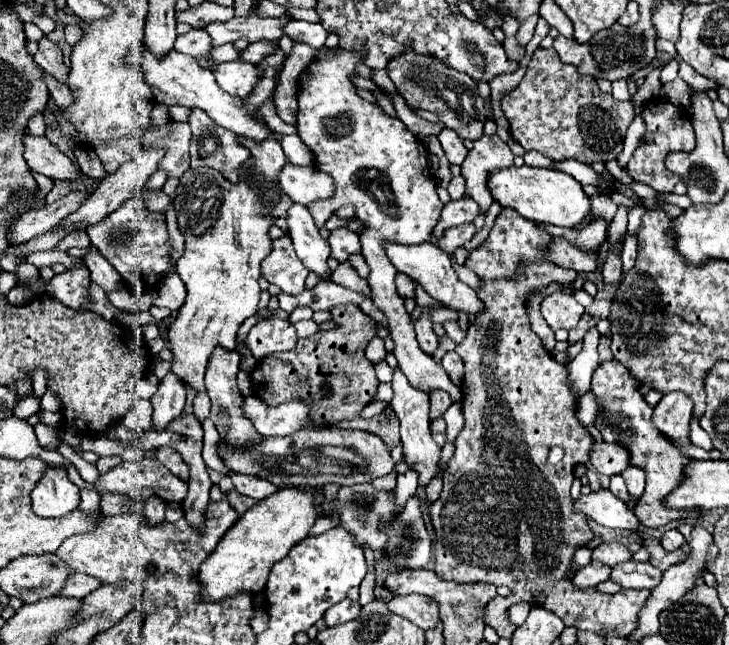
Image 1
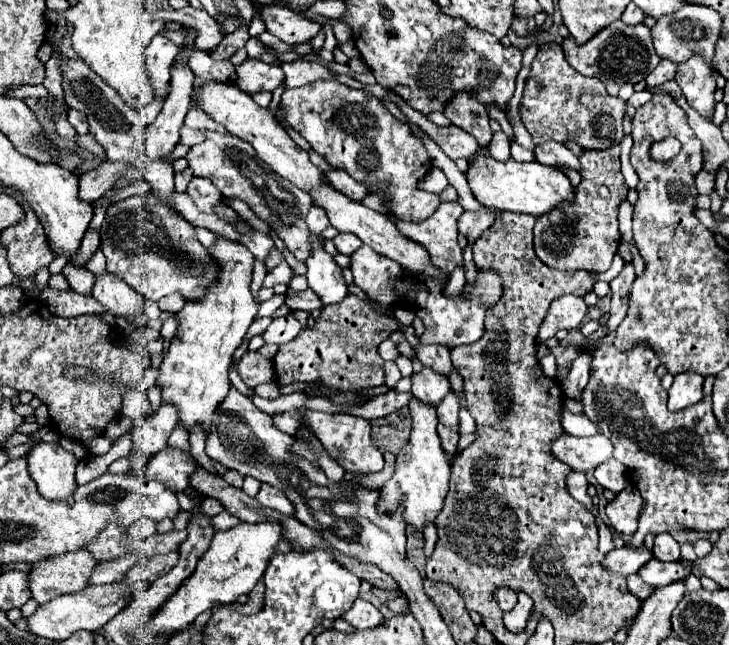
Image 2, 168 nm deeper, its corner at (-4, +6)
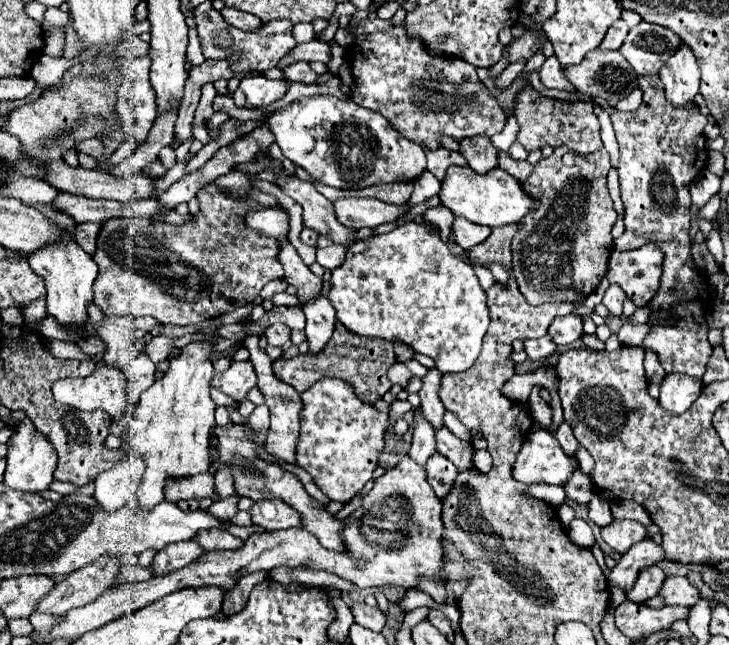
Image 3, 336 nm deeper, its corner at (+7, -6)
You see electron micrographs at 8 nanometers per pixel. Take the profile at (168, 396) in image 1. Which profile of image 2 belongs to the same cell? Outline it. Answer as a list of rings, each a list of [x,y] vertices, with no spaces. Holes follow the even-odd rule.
[[[162,404],[154,412],[154,416],[146,418],[140,426],[136,426],[136,430],[132,432],[132,472],[136,472],[138,476],[144,474],[146,462],[156,452],[166,448],[166,440],[170,432],[176,428],[176,424],[176,408],[172,408],[172,404]]]

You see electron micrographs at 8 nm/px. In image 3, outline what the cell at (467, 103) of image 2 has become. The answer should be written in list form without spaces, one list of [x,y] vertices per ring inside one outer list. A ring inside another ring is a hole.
[[[475,136],[465,138],[459,142],[459,152],[465,156],[467,164],[477,172],[485,174],[499,166],[499,150],[493,146],[493,142],[487,136]]]

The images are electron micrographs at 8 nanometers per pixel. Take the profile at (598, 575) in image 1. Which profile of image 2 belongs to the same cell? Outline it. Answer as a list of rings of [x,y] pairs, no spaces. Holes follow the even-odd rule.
[[[642,546],[638,550],[632,550],[632,548],[620,548],[620,550],[610,550],[602,564],[604,568],[608,568],[608,572],[612,574],[622,574],[622,576],[628,576],[628,574],[636,574],[648,560],[652,558],[652,552]]]

